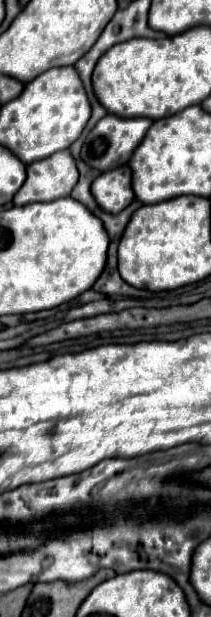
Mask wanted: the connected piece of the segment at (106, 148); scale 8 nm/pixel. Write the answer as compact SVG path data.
M106 114L96 124L96 128L86 136L80 158L100 172L108 172L110 168L118 168L118 164L128 164L134 150L140 146L142 138L146 136L150 124L152 124L150 118L120 118L114 114Z

